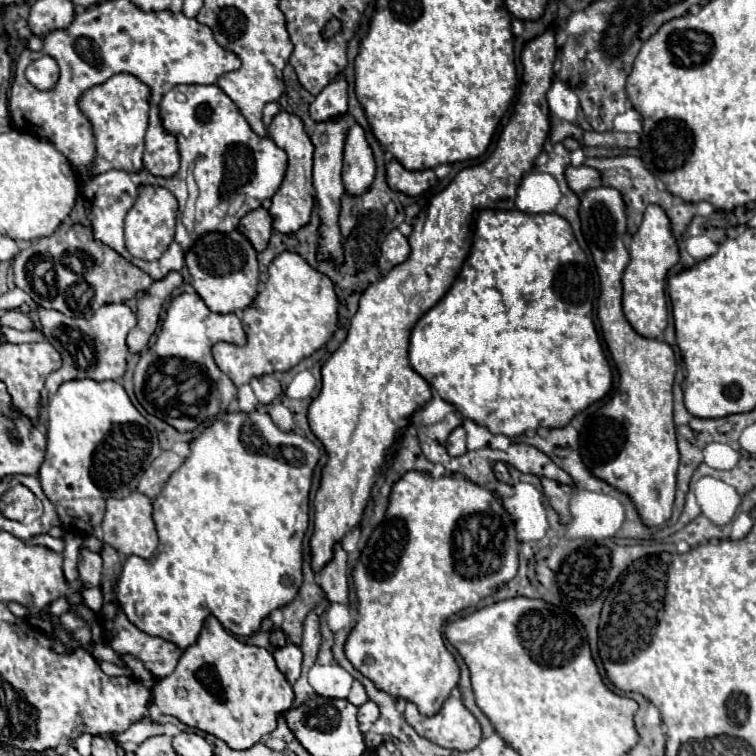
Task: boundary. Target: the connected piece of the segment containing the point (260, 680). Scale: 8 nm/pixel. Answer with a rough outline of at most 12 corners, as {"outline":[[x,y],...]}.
{"outline":[[215,616],[155,706],[229,748],[271,734],[293,690]]}

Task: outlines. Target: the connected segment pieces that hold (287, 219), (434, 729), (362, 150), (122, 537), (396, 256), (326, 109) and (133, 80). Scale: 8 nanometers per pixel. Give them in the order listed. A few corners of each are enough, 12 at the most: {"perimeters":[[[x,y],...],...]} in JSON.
{"perimeters":[[[275,114],[269,134],[287,152],[279,190],[262,207],[277,232],[309,224],[313,144],[301,118]],[[457,694],[427,718],[415,704],[405,720],[433,744],[473,750],[481,726]],[[363,128],[347,130],[343,186],[361,196],[375,178],[373,152]],[[109,498],[103,542],[151,558],[159,544],[151,500]],[[391,230],[381,244],[383,272],[401,264],[411,248],[399,230]],[[337,76],[311,104],[315,122],[347,112],[347,82]],[[127,72],[79,98],[95,158],[107,170],[139,172],[151,90]]]}

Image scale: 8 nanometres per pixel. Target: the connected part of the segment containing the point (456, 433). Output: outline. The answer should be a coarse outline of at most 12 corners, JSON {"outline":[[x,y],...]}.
{"outline":[[455,428],[447,440],[449,456],[467,452],[465,428]]}

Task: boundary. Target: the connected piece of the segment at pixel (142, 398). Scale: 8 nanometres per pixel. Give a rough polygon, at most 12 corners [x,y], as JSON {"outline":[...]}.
{"outline":[[199,294],[171,298],[133,372],[135,396],[179,432],[237,396],[215,342],[241,320]]}

